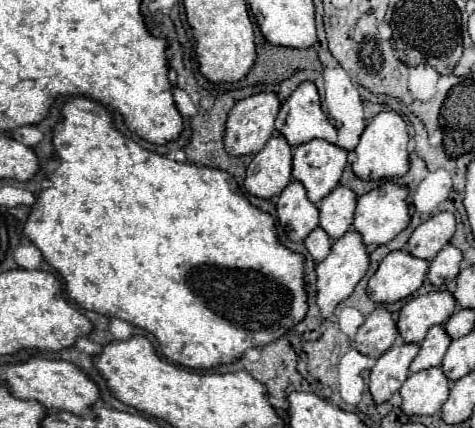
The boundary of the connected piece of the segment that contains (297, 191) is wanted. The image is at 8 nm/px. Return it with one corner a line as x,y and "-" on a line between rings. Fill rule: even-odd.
290,181
280,193
276,213
290,241
304,241
318,227
318,209
308,201
306,189
298,181

